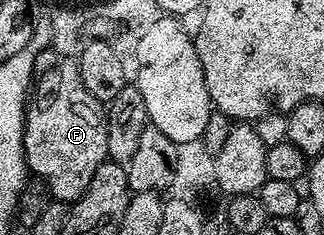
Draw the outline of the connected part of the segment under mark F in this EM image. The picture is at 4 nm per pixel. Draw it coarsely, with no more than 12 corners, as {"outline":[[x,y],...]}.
{"outline":[[59,55],[38,70],[23,146],[56,201],[107,155],[107,110]]}

